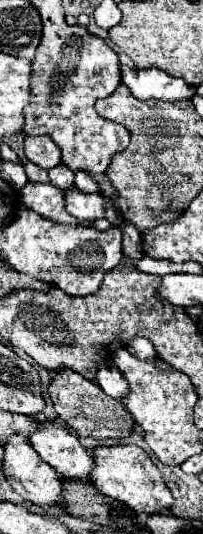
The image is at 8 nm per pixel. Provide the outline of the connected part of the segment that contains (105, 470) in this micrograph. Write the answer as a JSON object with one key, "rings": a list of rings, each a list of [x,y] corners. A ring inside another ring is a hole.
{"rings":[[[117,444],[117,446],[97,446],[93,448],[93,460],[95,468],[89,474],[89,480],[95,484],[95,488],[125,506],[129,506],[135,512],[145,514],[169,514],[171,504],[175,502],[169,488],[165,486],[159,468],[151,462],[149,454],[133,444]]]}

